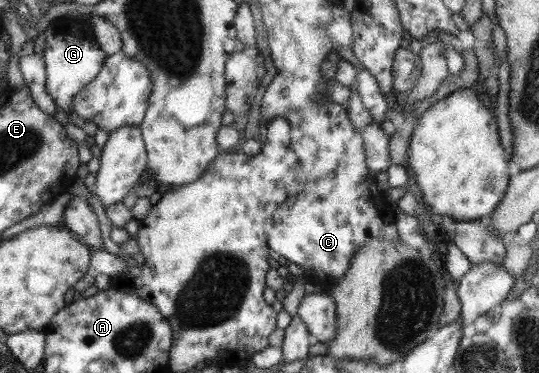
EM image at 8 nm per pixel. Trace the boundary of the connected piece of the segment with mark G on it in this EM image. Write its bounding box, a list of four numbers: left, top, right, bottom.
[45,16,106,137]

